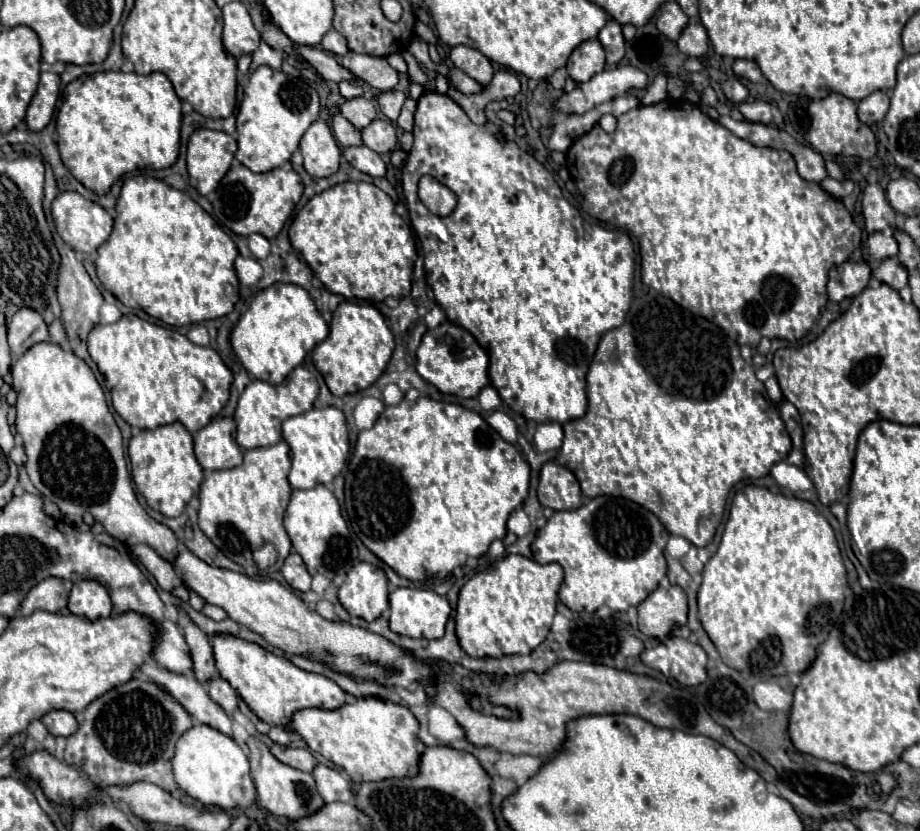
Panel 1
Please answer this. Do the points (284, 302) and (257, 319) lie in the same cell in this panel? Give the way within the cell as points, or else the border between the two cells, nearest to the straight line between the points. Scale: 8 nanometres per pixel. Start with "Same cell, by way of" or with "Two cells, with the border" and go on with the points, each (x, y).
Same cell, by way of (276, 304), (259, 319)

